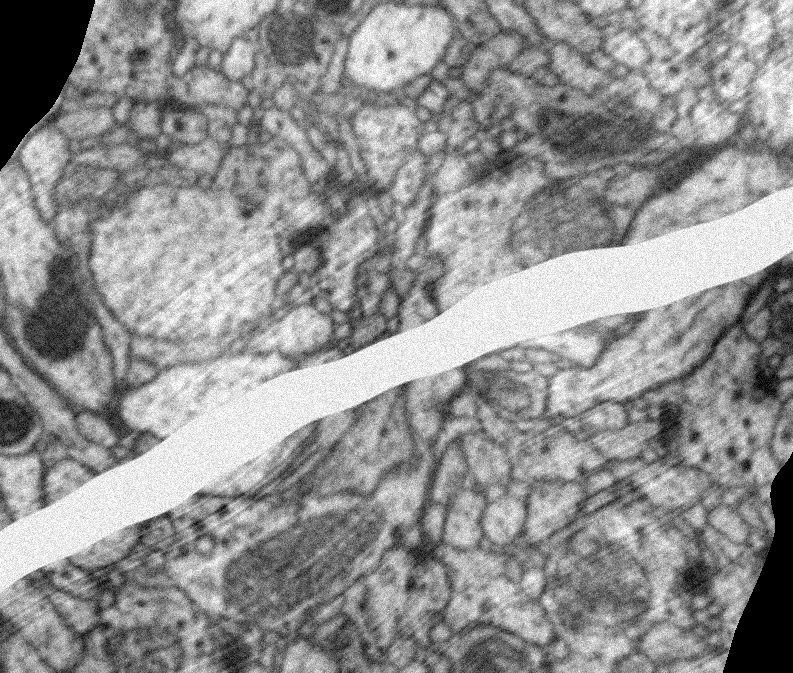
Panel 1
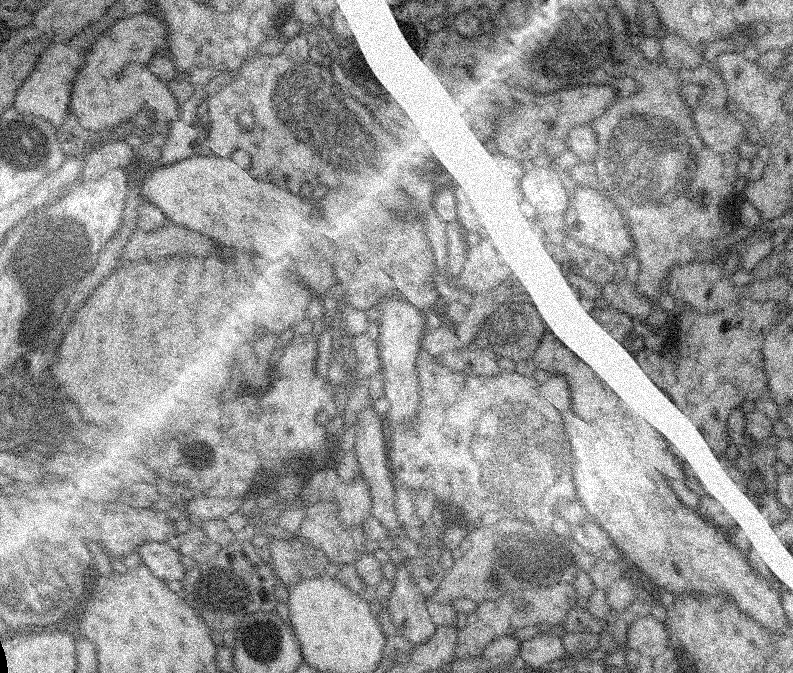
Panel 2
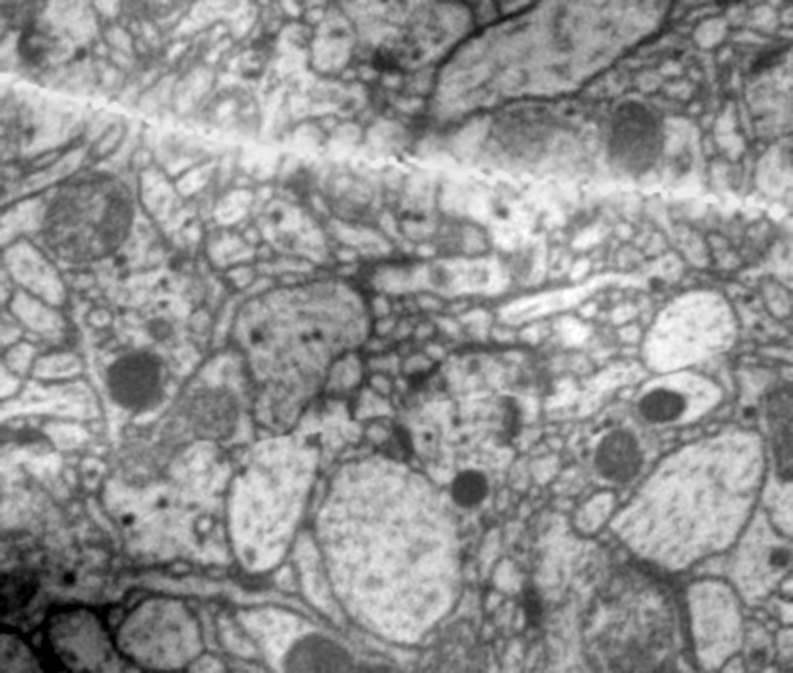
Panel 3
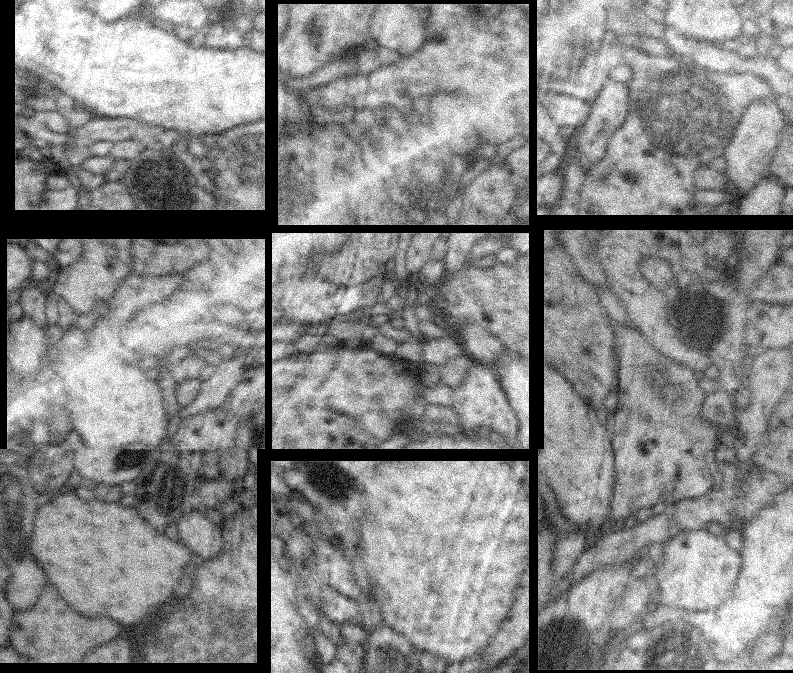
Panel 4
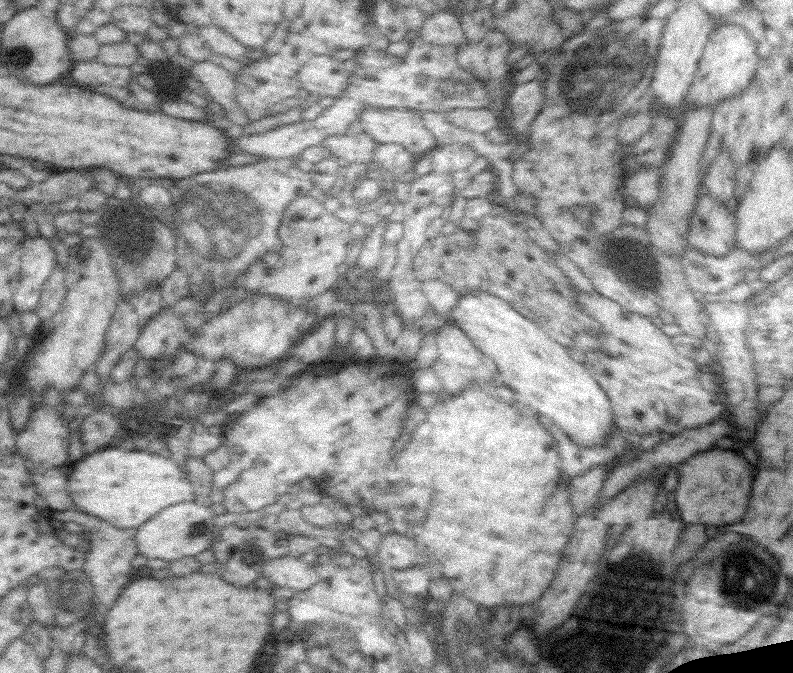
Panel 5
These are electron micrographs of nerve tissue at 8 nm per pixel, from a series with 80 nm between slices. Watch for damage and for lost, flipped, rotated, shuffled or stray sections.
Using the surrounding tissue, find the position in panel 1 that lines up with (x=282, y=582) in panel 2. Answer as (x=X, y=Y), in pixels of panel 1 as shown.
(x=341, y=67)

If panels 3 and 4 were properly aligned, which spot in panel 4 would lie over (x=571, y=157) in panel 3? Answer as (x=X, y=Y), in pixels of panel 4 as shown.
(x=232, y=194)

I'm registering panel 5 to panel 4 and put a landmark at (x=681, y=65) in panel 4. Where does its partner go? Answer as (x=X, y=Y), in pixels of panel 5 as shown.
(x=591, y=33)

